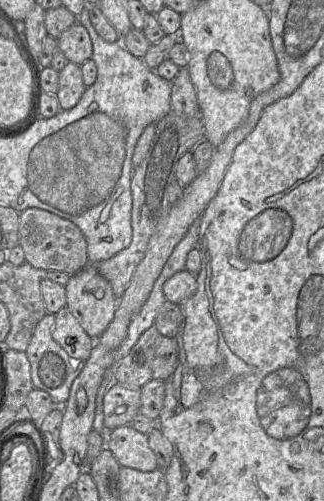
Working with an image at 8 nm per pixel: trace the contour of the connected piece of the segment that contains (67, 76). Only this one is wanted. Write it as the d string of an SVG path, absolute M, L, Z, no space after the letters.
M69 62L59 72L59 89L56 96L61 110L76 106L85 90L81 65Z

